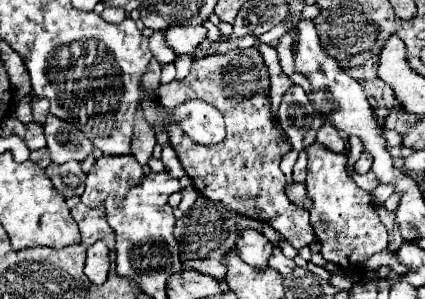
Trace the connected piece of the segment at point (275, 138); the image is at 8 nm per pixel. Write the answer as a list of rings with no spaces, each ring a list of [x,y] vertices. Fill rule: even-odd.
[[[230,50],[228,54],[208,56],[208,74],[198,76],[198,60],[192,62],[190,74],[184,80],[170,82],[158,88],[160,104],[166,110],[172,110],[186,100],[204,100],[212,104],[226,120],[226,138],[216,146],[197,144],[183,130],[176,126],[168,128],[170,144],[176,150],[186,174],[192,178],[196,190],[210,198],[212,202],[220,202],[232,212],[242,216],[252,216],[274,230],[278,230],[296,250],[310,246],[316,236],[312,236],[310,214],[304,208],[296,208],[284,194],[286,178],[280,170],[280,160],[292,146],[284,140],[280,126],[270,116],[270,98],[262,84],[256,84],[260,78],[268,78],[268,70],[258,54],[258,50]],[[240,78],[246,84],[246,78],[254,80],[254,94],[240,94]]]

